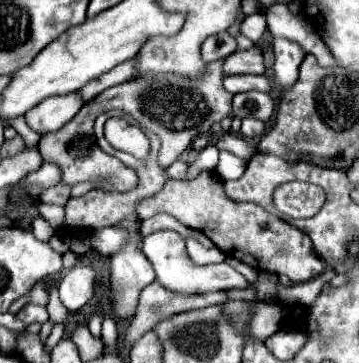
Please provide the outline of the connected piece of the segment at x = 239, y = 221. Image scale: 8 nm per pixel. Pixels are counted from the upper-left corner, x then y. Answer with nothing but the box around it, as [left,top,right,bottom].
[137,171,323,283]

